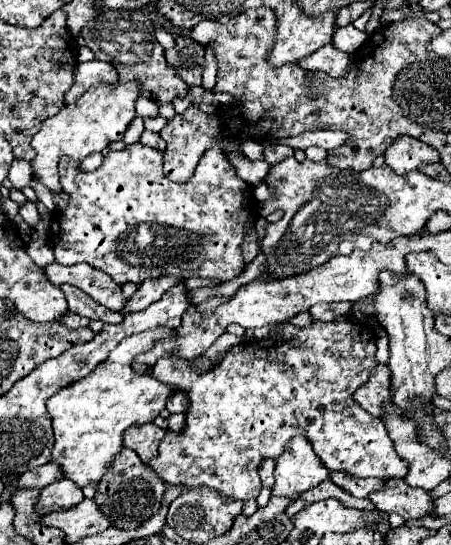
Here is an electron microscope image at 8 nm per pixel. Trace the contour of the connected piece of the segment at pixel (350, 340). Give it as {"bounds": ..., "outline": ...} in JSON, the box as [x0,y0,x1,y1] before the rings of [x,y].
{"bounds":[148,317,408,501],"outline":[[[336,317],[328,323],[314,319],[310,327],[284,323],[262,343],[240,343],[232,347],[222,361],[206,373],[196,373],[192,361],[162,357],[154,367],[154,377],[164,383],[170,381],[178,391],[188,395],[188,425],[182,433],[168,431],[160,441],[158,457],[154,457],[148,465],[166,483],[166,487],[182,485],[182,489],[194,489],[206,485],[208,489],[218,491],[224,501],[246,501],[256,499],[262,489],[258,477],[260,461],[268,457],[278,459],[290,437],[304,435],[330,471],[344,471],[352,477],[406,477],[408,463],[394,451],[381,419],[360,409],[360,405],[352,399],[354,391],[368,381],[370,371],[378,365],[374,355],[374,331],[368,323],[354,323],[346,317]]]}

